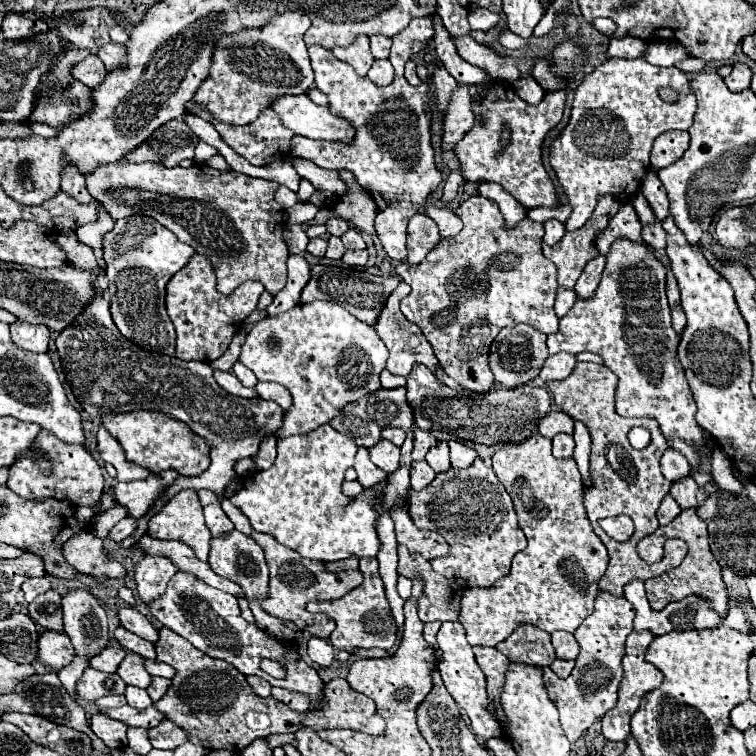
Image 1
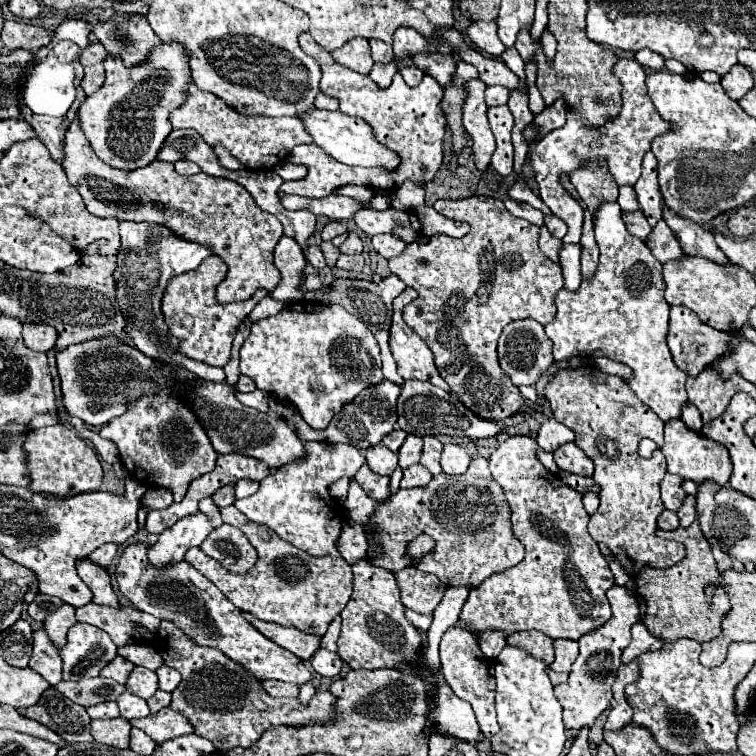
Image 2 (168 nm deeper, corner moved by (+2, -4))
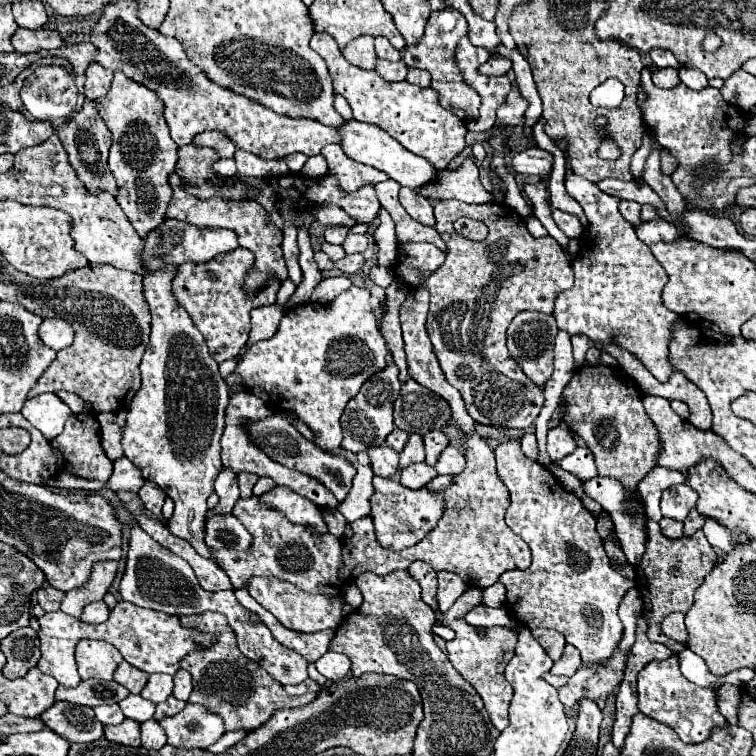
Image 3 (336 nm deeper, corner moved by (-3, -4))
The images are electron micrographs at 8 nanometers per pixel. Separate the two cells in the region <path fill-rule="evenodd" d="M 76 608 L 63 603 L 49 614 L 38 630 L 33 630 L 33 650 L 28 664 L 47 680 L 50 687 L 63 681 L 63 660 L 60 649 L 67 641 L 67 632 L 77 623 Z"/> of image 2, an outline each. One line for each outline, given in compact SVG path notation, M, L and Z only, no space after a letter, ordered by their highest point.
M63 603L55 612L49 614L43 622L49 639L58 649L64 648L67 641L67 632L77 623L75 612L76 608Z
M44 625L38 630L33 630L33 650L28 667L47 680L50 687L63 681L63 660L60 649L49 639Z

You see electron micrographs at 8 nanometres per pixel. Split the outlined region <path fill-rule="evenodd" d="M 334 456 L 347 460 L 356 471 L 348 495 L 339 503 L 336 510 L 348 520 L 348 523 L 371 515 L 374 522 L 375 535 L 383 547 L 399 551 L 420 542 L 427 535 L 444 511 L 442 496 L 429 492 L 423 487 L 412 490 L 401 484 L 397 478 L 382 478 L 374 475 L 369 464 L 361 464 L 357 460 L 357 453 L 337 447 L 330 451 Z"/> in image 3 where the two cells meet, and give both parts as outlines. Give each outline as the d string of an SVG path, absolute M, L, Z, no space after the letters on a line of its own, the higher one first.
M337 447L330 451L334 456L347 460L356 471L352 480L348 495L339 503L336 510L348 520L348 523L370 515L370 496L374 492L372 478L374 472L369 464L361 464L357 460L357 453L347 451L343 447Z
M372 478L374 492L370 496L370 515L373 518L375 535L383 547L399 551L420 542L427 535L444 511L442 496L429 492L423 487L412 490L401 484L397 478Z

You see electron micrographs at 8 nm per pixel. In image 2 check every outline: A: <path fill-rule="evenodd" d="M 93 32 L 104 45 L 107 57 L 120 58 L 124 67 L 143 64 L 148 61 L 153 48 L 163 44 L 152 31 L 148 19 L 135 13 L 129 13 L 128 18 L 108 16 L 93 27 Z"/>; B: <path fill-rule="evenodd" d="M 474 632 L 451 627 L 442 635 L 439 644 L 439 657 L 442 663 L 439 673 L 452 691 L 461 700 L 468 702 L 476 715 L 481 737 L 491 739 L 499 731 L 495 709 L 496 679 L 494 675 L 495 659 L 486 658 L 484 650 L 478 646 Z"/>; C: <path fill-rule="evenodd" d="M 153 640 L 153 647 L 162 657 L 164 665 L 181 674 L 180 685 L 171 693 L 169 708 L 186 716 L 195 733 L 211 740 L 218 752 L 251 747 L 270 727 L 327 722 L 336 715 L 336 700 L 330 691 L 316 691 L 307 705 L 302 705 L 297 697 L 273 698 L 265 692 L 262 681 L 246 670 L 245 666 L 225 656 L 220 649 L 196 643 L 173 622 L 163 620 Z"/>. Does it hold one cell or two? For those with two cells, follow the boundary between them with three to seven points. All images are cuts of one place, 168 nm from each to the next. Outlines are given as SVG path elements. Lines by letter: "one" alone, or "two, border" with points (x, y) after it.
A: one
B: one
C: one

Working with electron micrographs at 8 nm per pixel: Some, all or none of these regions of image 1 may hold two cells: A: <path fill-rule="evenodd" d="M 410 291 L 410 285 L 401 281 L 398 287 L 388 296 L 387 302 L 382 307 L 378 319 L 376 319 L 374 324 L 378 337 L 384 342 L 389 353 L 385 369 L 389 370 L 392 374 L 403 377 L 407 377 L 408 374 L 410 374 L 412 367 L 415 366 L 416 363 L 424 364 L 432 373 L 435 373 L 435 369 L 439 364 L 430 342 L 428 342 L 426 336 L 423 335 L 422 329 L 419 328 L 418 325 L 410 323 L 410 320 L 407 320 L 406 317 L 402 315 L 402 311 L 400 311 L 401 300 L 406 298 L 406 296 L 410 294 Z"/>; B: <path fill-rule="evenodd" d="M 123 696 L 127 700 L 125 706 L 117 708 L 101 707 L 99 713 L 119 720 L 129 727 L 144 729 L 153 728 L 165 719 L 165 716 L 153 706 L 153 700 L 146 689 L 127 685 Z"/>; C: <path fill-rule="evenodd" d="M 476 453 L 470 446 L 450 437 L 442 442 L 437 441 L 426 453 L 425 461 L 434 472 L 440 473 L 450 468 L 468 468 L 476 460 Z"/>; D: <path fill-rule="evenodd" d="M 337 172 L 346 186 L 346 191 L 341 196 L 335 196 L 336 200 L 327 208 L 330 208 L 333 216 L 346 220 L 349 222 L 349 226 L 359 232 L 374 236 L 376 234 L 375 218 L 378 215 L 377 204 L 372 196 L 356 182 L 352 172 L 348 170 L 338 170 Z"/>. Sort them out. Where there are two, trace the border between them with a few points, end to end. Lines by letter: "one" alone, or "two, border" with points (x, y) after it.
A: one
B: two, border (127, 702), (137, 709), (142, 709), (149, 705), (152, 706)
C: two, border (447, 440), (449, 462), (452, 467)
D: one

